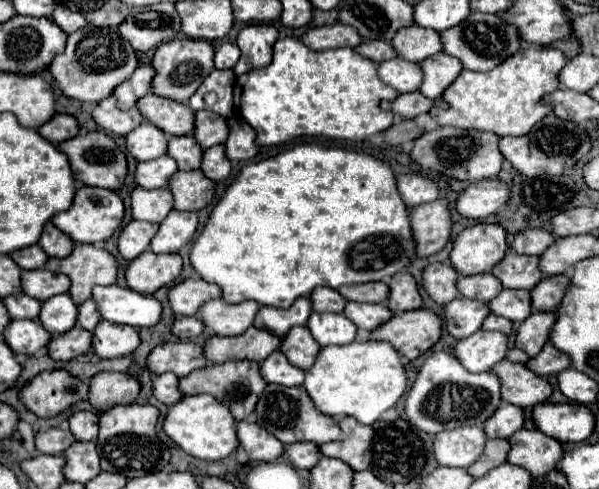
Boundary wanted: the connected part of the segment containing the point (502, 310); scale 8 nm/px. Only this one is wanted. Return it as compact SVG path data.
M501 290L487 306L495 316L503 316L511 322L523 322L533 312L529 290Z

